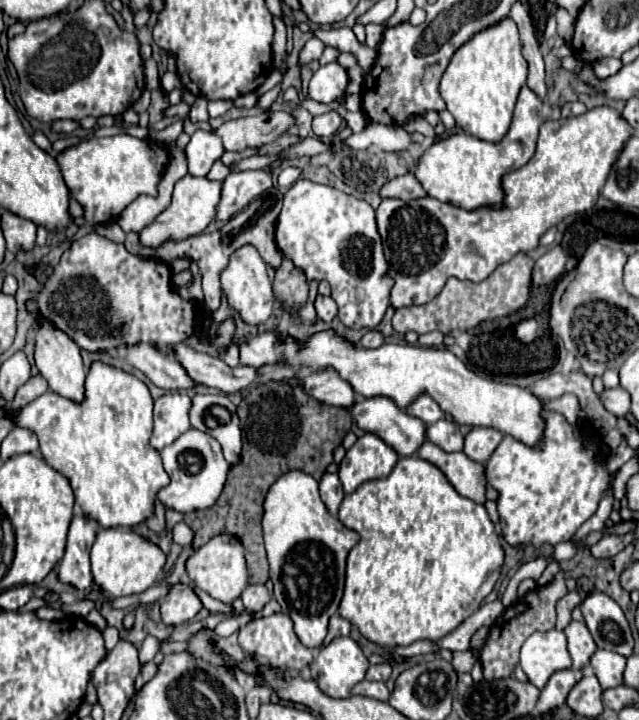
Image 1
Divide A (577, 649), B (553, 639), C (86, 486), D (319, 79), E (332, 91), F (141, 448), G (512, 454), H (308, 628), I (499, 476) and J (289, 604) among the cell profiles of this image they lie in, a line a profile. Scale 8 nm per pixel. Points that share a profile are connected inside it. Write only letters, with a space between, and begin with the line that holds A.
A
B
C F
D E
G I
H J

